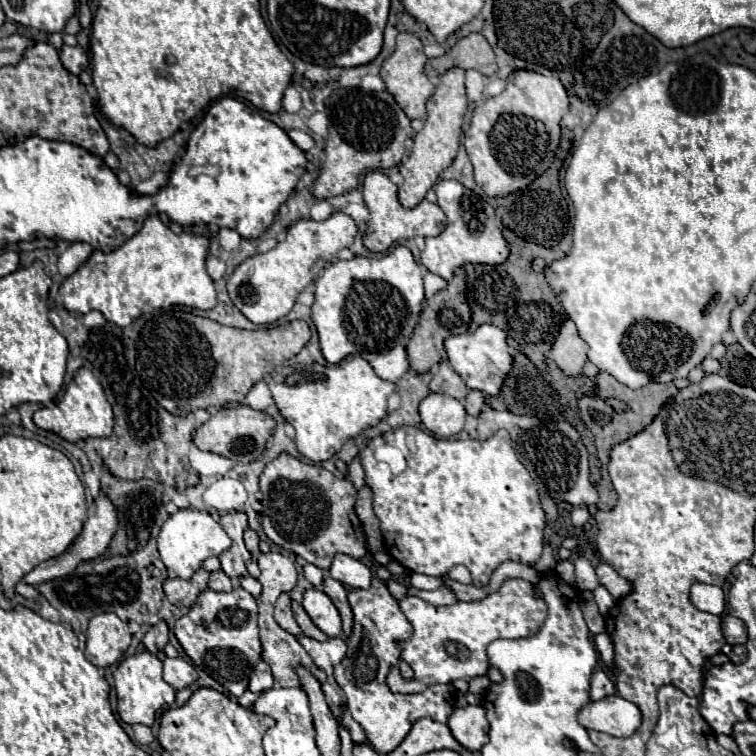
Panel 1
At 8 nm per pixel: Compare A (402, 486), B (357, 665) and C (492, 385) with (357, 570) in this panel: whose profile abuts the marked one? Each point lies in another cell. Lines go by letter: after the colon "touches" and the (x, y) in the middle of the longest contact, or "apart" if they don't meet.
A: apart
B: touches (363, 588)
C: apart

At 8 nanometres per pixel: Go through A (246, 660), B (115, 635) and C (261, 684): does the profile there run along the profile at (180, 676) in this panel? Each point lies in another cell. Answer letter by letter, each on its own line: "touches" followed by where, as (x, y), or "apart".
A: touches (194, 665)
B: apart
C: apart

